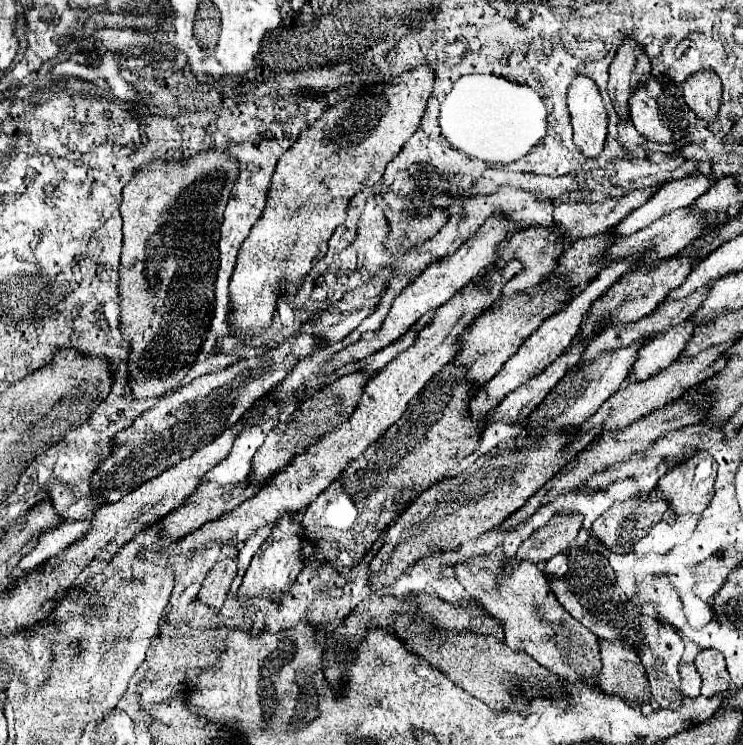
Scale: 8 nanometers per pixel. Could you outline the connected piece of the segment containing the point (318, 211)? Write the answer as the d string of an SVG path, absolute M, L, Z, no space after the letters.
M420 66L420 68L414 68L412 72L402 74L402 76L394 78L394 80L390 80L390 82L374 84L374 86L370 86L370 88L368 88L368 90L364 90L364 92L352 94L352 96L344 98L342 102L338 102L336 106L330 106L330 108L328 108L328 112L326 112L326 114L324 114L324 116L322 116L316 124L312 124L308 130L304 130L304 132L300 134L300 138L292 144L292 148L280 156L280 160L278 160L278 164L276 164L276 170L274 170L274 176L272 176L270 190L268 190L266 208L264 208L262 216L258 218L258 222L252 226L252 230L250 230L248 238L246 238L246 240L242 242L242 246L240 246L238 260L236 260L236 268L234 268L234 274L232 274L232 278L230 278L230 286L228 286L228 290L230 290L230 314L228 314L228 328L232 330L232 336L234 336L238 342L244 342L244 340L240 340L238 336L264 334L264 332L272 326L272 320L274 320L274 314L276 314L276 306L278 306L278 298L280 298L280 296L286 296L286 294L294 296L294 294L302 288L302 284L304 284L306 276L310 274L310 270L312 270L312 268L314 268L314 266L316 266L316 264L324 258L324 254L326 254L326 250L328 250L328 240L330 240L330 236L332 236L334 228L346 220L346 210L348 210L348 204L350 204L352 196L354 196L354 194L358 194L360 190L366 190L366 188L374 186L374 184L382 178L386 164L388 164L388 162L390 162L390 160L392 160L392 158L394 158L394 156L402 150L402 144L406 144L406 140L408 140L408 138L410 138L410 136L418 130L420 120L422 120L422 114L424 114L424 110L426 110L428 96L430 96L430 92L432 92L432 82L434 82L434 72L432 72L428 66Z

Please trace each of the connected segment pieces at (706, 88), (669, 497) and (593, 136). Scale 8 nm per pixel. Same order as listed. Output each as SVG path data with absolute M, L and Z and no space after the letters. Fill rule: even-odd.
M698 72L690 76L682 88L686 104L696 112L704 122L714 122L718 118L722 84L714 72Z
M698 452L696 456L688 458L684 464L674 466L672 470L668 470L658 484L654 486L654 490L650 492L648 500L656 502L656 500L664 500L668 504L668 508L676 514L700 514L712 500L714 496L714 480L716 480L716 460L708 454L708 452Z
M578 76L568 88L566 104L570 110L576 148L586 158L598 158L604 150L608 122L596 84L586 76Z

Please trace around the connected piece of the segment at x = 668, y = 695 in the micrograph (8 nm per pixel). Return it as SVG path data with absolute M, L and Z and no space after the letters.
M644 612L644 640L640 644L638 656L644 662L646 670L648 670L648 682L650 682L650 690L652 690L652 698L656 700L658 708L668 708L668 710L678 710L684 702L682 690L680 690L680 676L678 676L678 662L684 654L684 644L680 644L680 638L676 636L676 630L672 628L672 624L664 624L664 620L660 620L658 616L652 616L652 612Z

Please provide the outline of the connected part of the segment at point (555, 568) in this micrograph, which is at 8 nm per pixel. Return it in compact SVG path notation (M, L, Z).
M558 554L554 558L550 558L544 566L542 566L542 572L552 578L552 580L558 580L560 576L564 576L568 570L568 558L564 554Z

